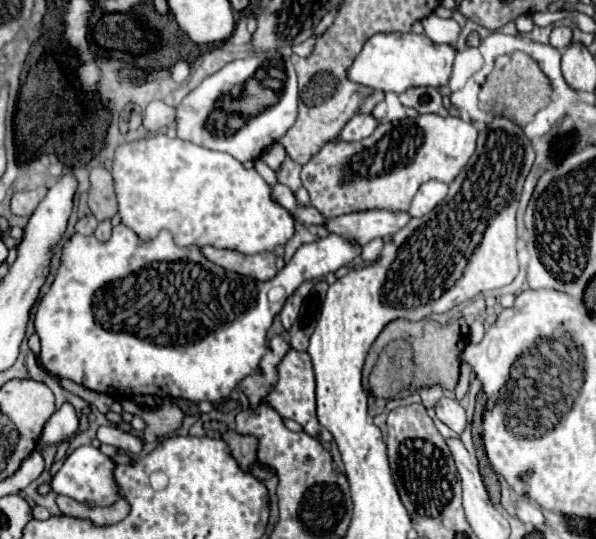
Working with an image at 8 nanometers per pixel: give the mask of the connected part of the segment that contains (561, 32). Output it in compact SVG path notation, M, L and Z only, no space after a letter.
M556 26L550 34L550 44L558 50L564 50L572 42L572 30L568 26Z

